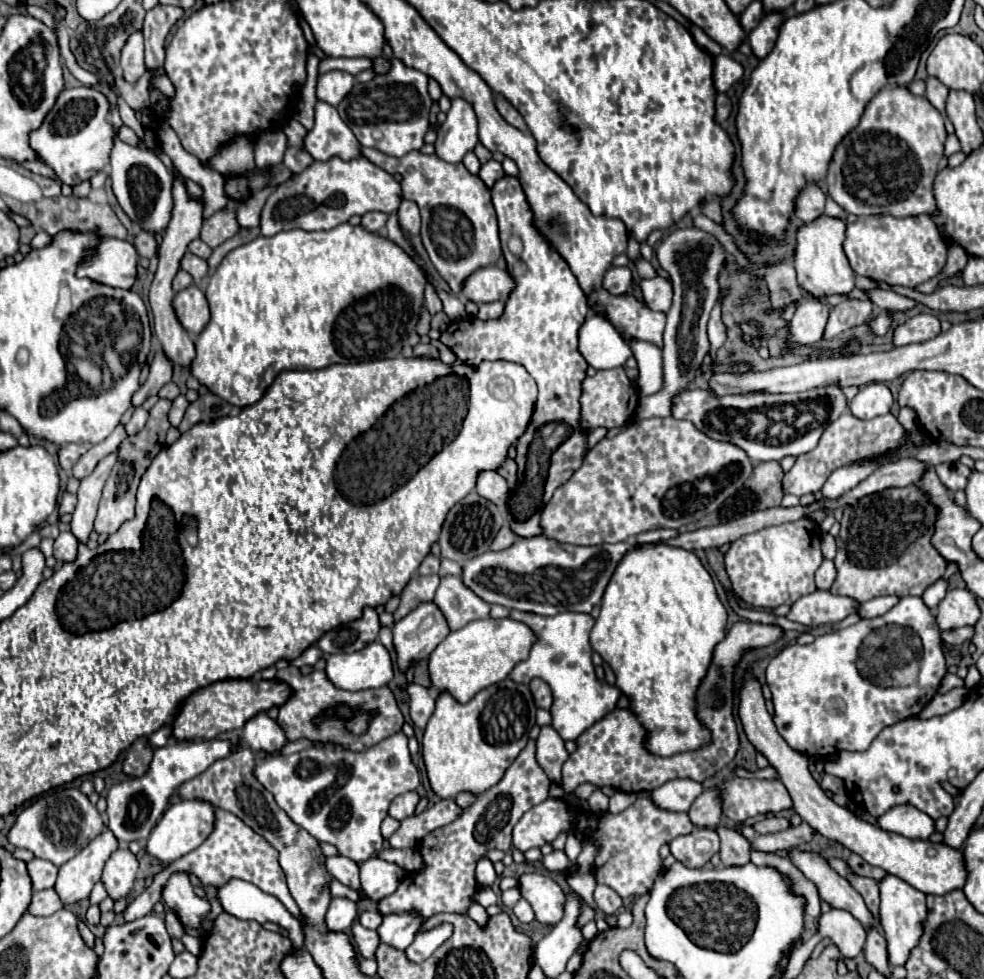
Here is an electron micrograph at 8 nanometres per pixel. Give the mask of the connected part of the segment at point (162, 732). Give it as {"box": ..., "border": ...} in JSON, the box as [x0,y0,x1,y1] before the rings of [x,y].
{"box":[147,725,173,747],"border":[[[165,725],[161,729],[157,729],[149,739],[147,739],[149,747],[163,747],[167,743],[173,743],[171,741],[171,725]]]}

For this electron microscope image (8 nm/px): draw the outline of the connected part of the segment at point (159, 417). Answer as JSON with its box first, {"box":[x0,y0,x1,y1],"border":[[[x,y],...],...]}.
{"box":[95,399,171,533],"border":[[[159,399],[153,409],[149,411],[149,421],[143,427],[143,431],[129,435],[117,451],[117,463],[111,469],[111,475],[103,487],[103,497],[99,503],[99,513],[95,519],[95,531],[97,533],[115,533],[125,521],[135,517],[135,493],[137,493],[137,485],[141,481],[141,475],[147,471],[147,467],[151,465],[151,461],[155,459],[155,455],[165,447],[165,433],[169,429],[169,421],[167,421],[167,413],[171,409],[171,401],[169,399]]]}

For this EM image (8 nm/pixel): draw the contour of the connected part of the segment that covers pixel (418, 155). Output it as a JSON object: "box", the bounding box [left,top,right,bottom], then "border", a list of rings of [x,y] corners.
{"box":[363,147,501,295],"border":[[[363,147],[363,157],[367,157],[383,171],[399,173],[403,177],[403,199],[415,201],[419,205],[423,219],[423,245],[433,267],[449,283],[453,295],[461,295],[463,283],[477,269],[497,263],[501,257],[501,243],[495,209],[491,207],[491,193],[479,177],[471,175],[463,167],[463,163],[447,163],[437,155],[423,155],[421,151],[411,151],[405,157],[395,159],[369,147]]]}

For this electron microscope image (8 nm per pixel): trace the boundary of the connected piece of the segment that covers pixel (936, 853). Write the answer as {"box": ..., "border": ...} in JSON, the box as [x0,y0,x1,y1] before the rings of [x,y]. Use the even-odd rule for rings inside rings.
{"box":[739,677,965,895],"border":[[[749,677],[743,691],[741,691],[741,703],[739,703],[739,717],[745,729],[747,739],[753,743],[753,747],[767,757],[769,765],[777,771],[779,781],[787,787],[795,811],[801,815],[803,821],[807,821],[817,833],[823,837],[837,841],[851,849],[853,853],[861,855],[867,863],[885,869],[887,873],[907,881],[911,887],[933,893],[933,895],[945,895],[953,889],[961,889],[965,885],[965,867],[963,867],[963,855],[961,851],[955,851],[943,843],[931,843],[931,841],[913,841],[895,833],[887,833],[877,825],[871,825],[863,819],[859,819],[849,809],[837,805],[833,799],[825,795],[825,791],[819,787],[819,783],[809,773],[811,759],[807,755],[799,755],[799,751],[791,751],[787,747],[787,741],[775,731],[775,723],[771,715],[765,709],[765,701],[761,695],[761,685]],[[933,847],[933,855],[931,855]]]}

